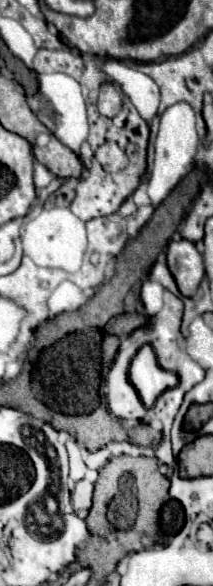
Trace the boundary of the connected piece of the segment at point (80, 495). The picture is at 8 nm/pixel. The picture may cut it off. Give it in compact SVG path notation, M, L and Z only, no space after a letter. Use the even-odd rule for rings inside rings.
M79 481L73 491L73 497L71 497L73 509L81 519L87 519L87 513L91 509L91 491L93 491L93 485L87 481Z

